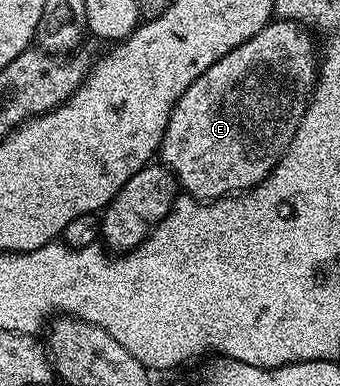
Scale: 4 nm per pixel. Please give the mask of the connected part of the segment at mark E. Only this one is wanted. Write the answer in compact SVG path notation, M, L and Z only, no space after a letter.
M273 19L268 22L266 27L262 27L262 31L258 31L258 35L246 39L246 43L242 43L242 47L234 47L234 51L222 55L222 59L218 59L218 63L210 66L181 95L178 103L172 109L170 123L164 132L158 157L162 164L176 176L177 186L187 196L196 198L197 202L200 203L219 201L225 197L240 195L247 190L255 189L257 185L262 184L271 175L272 168L276 166L280 157L288 150L288 144L291 143L298 131L300 120L304 117L313 88L318 80L318 45L312 42L311 36L313 37L313 34L305 26L295 21Z

